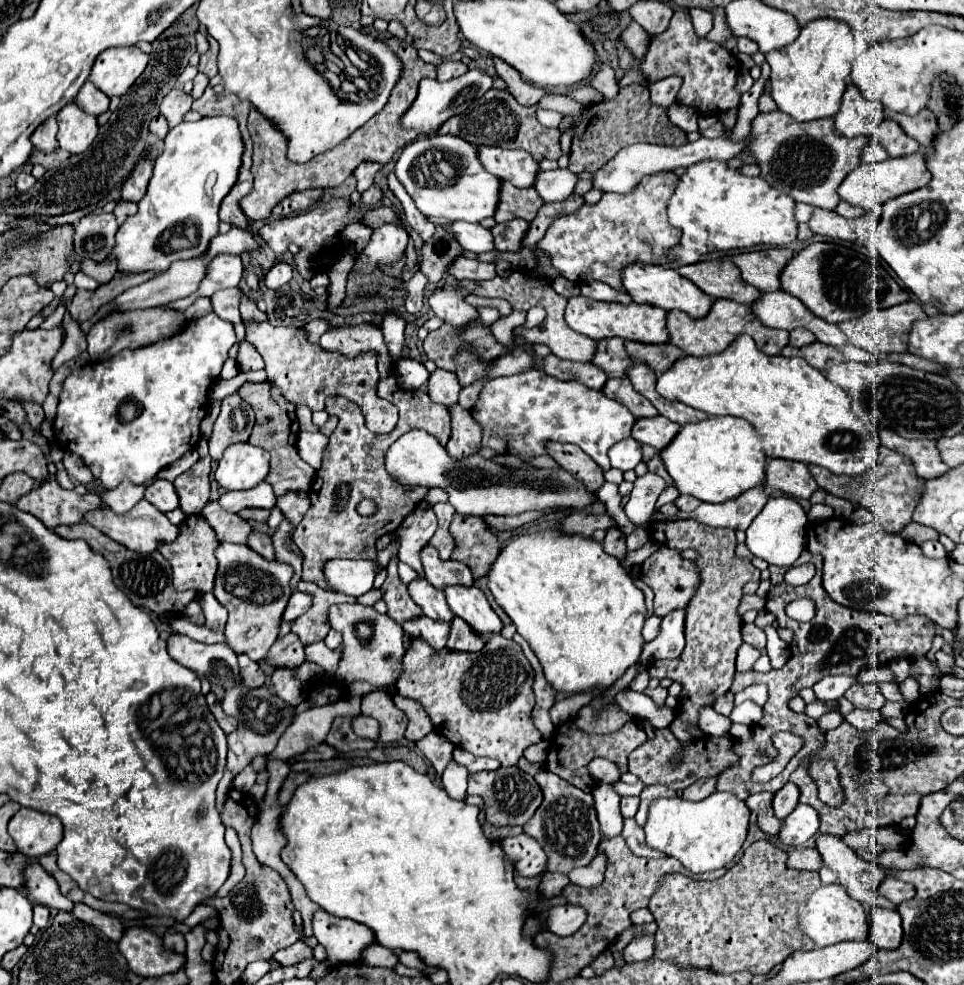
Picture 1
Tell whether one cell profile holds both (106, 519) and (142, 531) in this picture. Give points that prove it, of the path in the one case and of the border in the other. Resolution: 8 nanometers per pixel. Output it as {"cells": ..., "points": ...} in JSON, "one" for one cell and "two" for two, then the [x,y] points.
{"cells":"one","points":[[124,529]]}

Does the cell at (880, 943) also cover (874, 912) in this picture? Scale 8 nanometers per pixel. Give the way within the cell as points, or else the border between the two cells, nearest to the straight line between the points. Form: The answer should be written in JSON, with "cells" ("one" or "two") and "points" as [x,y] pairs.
{"cells":"one","points":[[875,928]]}

